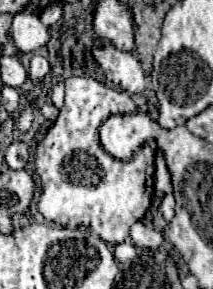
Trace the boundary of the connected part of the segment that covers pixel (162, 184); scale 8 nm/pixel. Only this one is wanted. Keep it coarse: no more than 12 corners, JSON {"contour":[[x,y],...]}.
{"contour":[[156,152],[154,188],[172,194],[172,176],[164,152]]}

